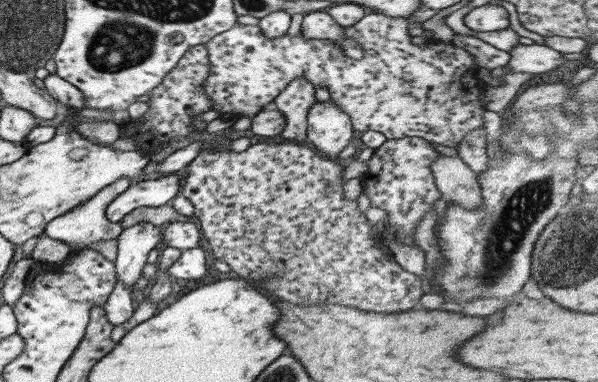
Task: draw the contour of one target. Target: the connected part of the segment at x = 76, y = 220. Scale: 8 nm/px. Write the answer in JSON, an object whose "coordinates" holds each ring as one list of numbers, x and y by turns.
{"coordinates":[[119,177,107,186,104,186,98,193,95,193,88,201,77,205,75,209,67,211,65,214,54,218,45,224,44,234,49,238,59,238,60,244,67,243,69,248,73,247,74,250,86,250,89,244,94,244,99,241,111,240,117,238,117,235,123,230,117,222,109,222,104,215,104,210,107,204,121,194,129,185,129,177]]}

